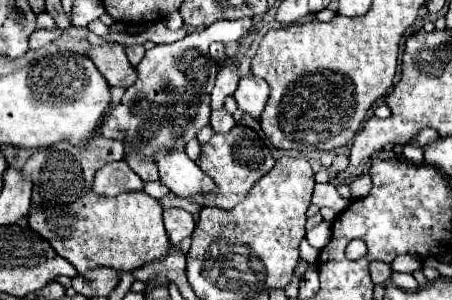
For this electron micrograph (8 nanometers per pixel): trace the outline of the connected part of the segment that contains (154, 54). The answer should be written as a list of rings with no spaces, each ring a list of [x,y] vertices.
[[[253,17],[237,21],[217,21],[201,31],[191,31],[185,39],[171,45],[155,45],[145,53],[137,65],[137,81],[125,91],[119,105],[115,105],[101,123],[101,135],[131,141],[147,159],[159,147],[173,147],[183,151],[185,143],[197,135],[197,131],[209,123],[209,93],[217,73],[209,73],[213,63],[207,59],[207,49],[213,41],[229,43],[245,37],[253,27]]]

